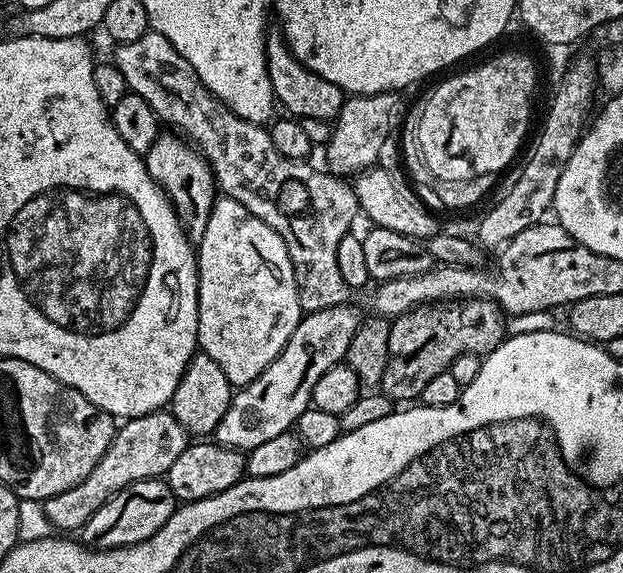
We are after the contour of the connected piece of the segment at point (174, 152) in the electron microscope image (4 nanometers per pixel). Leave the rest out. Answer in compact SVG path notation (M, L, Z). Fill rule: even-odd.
M160 133L157 141L145 153L149 177L167 194L187 238L198 241L205 233L209 213L217 198L215 174L207 159L182 134Z

